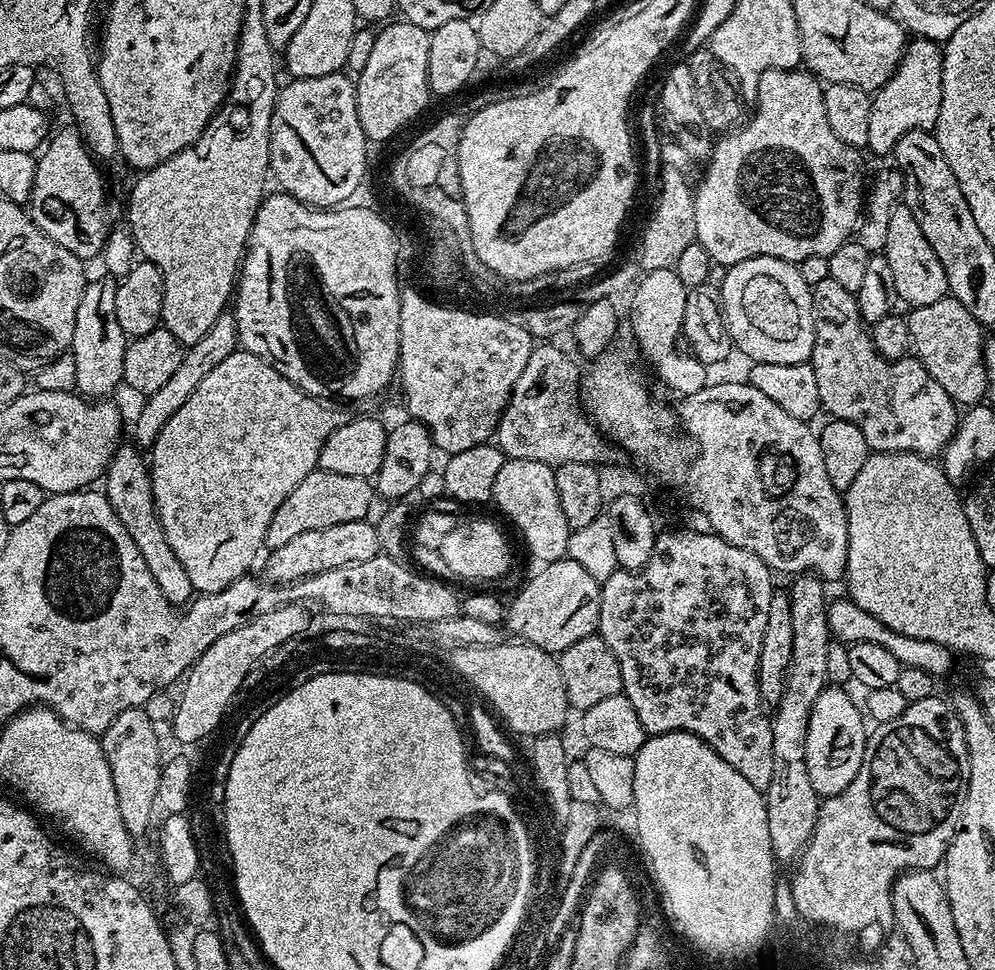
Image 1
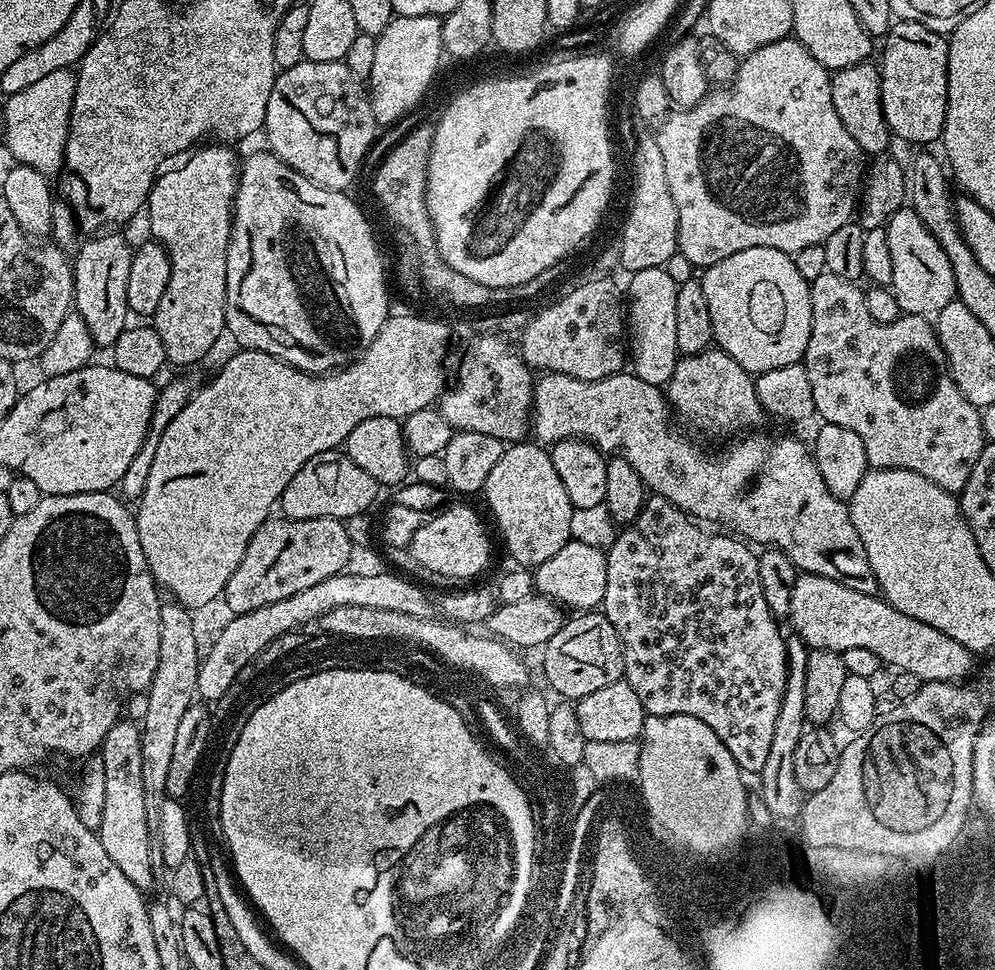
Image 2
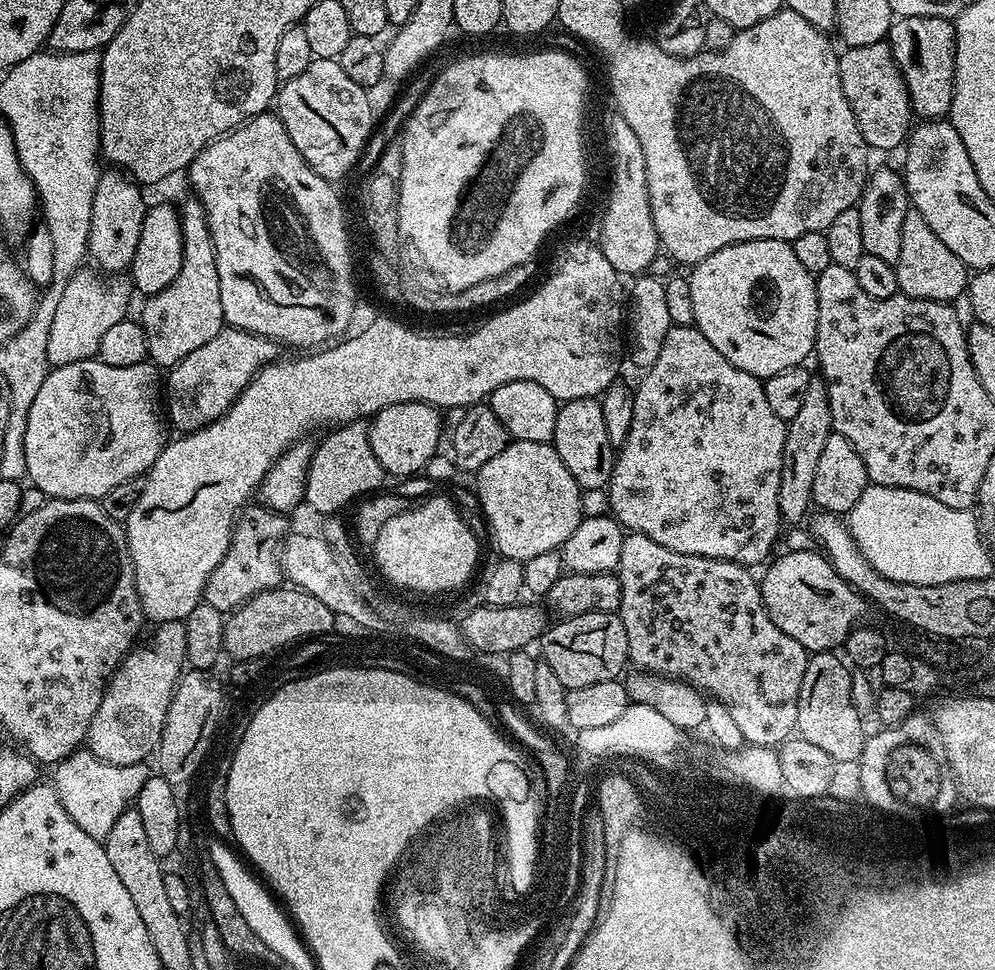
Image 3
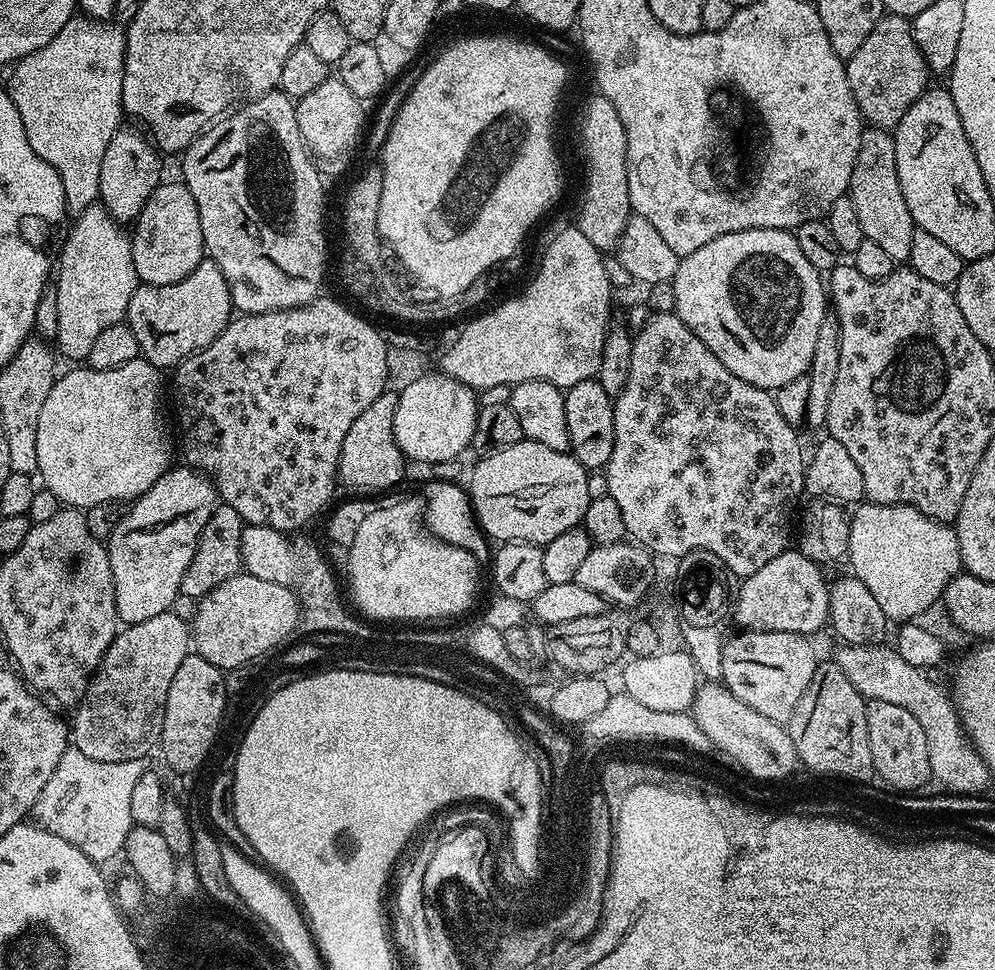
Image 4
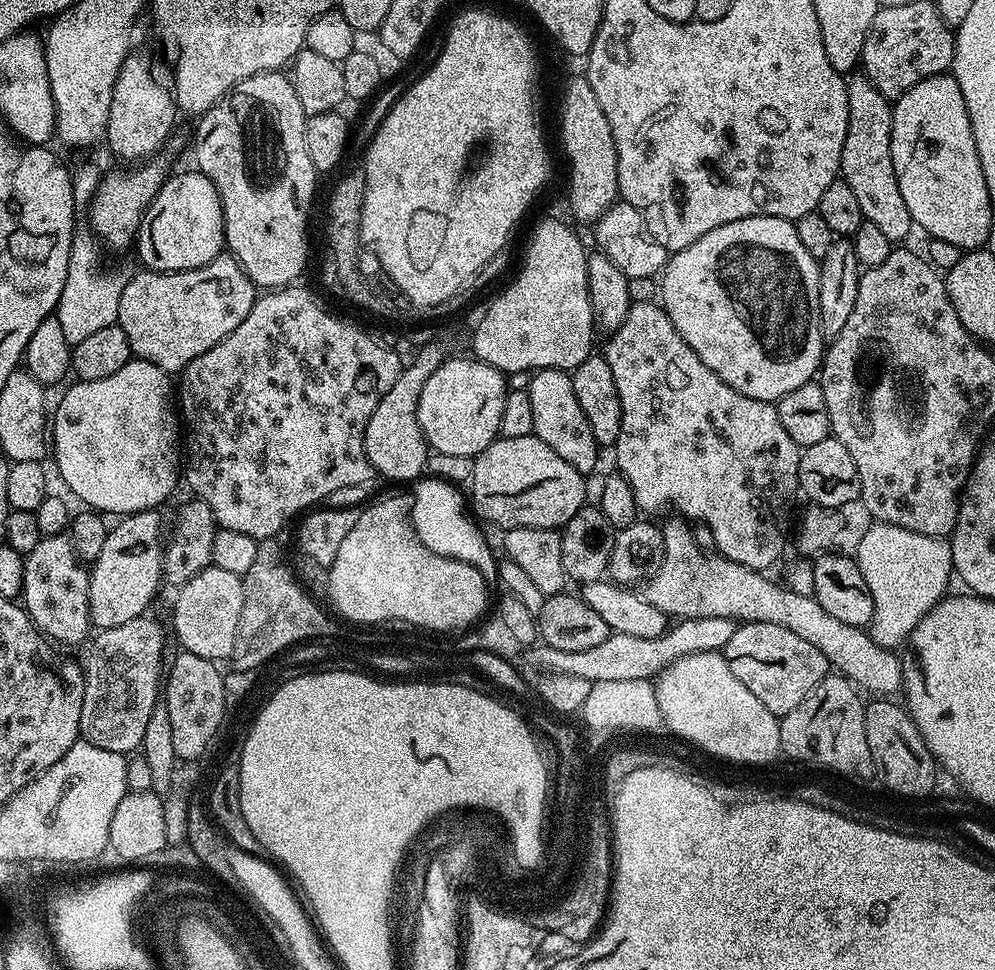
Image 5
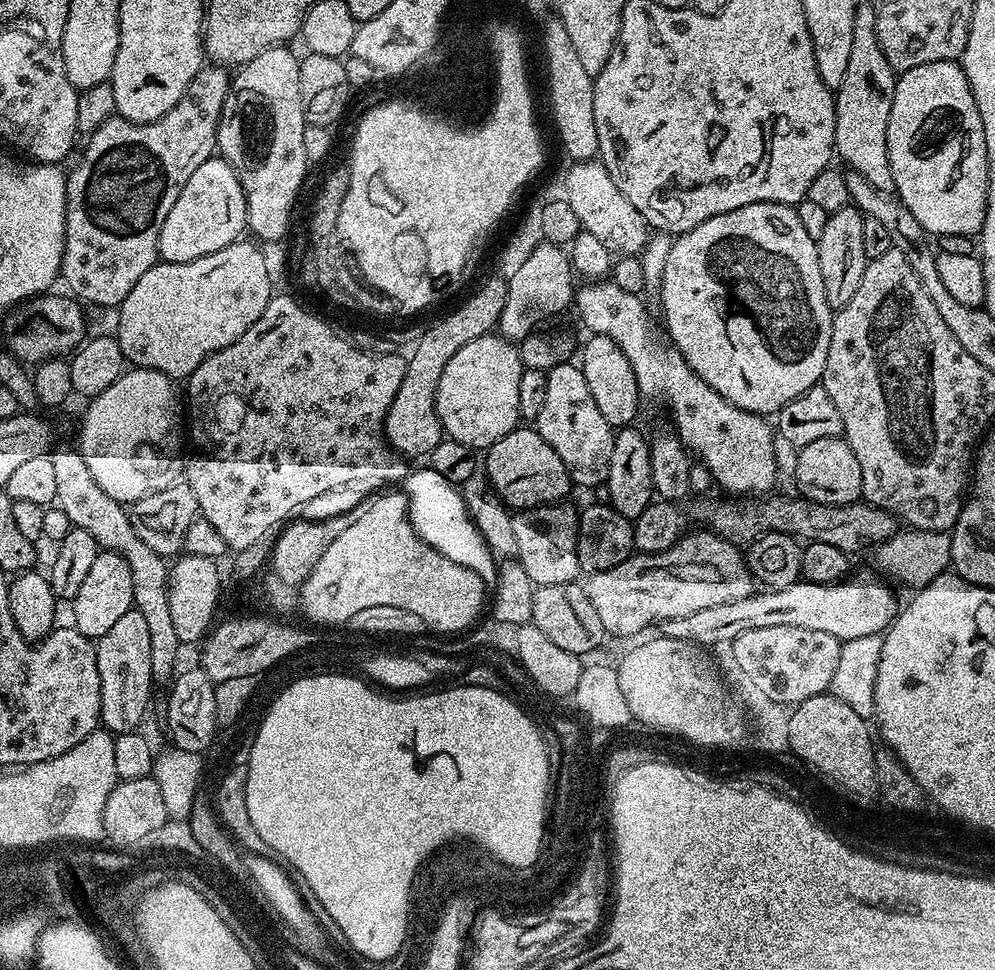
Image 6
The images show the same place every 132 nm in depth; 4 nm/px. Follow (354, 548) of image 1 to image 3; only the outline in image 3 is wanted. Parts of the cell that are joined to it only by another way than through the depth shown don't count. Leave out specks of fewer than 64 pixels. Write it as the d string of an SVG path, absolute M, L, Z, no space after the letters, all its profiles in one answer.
M263 506L252 507L245 507L236 517L230 546L222 562L214 566L204 587L203 603L214 606L215 610L223 614L235 612L260 592L281 587L282 584L280 550L284 547L285 539L290 532L289 517Z

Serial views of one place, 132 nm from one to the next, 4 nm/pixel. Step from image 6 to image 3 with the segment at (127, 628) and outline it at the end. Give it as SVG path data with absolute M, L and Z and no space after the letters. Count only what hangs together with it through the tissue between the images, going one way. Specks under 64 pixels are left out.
M181 621L159 624L155 630L152 645L135 647L116 668L108 681L102 703L90 722L85 745L87 751L92 752L100 761L110 762L111 765L134 765L143 763L148 758L146 756L151 757L157 751L172 695L187 663L187 632Z

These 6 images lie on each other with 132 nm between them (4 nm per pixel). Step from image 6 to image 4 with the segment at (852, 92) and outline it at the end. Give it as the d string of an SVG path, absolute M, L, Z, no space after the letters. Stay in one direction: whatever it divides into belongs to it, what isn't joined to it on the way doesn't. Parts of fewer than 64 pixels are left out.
M865 127L858 146L858 158L854 162L854 174L850 174L847 195L852 197L858 210L858 223L862 226L865 240L876 243L885 254L890 254L892 261L907 262L917 227L912 221L910 206L906 206L906 198L902 198L902 186L898 182L896 137L891 131Z

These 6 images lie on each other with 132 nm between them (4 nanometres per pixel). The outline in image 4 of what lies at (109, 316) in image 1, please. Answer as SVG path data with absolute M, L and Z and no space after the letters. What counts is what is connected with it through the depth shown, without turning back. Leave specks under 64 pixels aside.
M121 126L110 138L106 154L102 157L102 174L98 174L99 203L118 221L132 222L139 216L142 206L162 183L160 176L161 153L143 131L135 132L128 126Z

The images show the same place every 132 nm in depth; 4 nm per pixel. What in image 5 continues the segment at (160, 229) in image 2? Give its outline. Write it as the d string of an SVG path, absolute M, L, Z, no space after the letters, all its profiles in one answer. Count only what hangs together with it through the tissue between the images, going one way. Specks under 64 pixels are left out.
M217 258L206 266L185 272L149 272L140 270L137 276L129 275L124 281L122 302L118 302L118 323L130 338L132 355L145 360L169 374L179 374L198 354L206 354L222 342L250 314L258 289L244 269L231 258Z

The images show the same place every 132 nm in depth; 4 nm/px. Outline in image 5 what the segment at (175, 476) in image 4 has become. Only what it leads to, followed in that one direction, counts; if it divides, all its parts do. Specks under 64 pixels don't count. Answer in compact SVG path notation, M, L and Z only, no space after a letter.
M156 510L134 512L123 517L117 526L109 527L106 542L102 542L102 554L91 561L90 618L92 628L101 630L118 627L132 618L138 618L157 599L162 588L164 574L164 545L166 524L160 521Z

